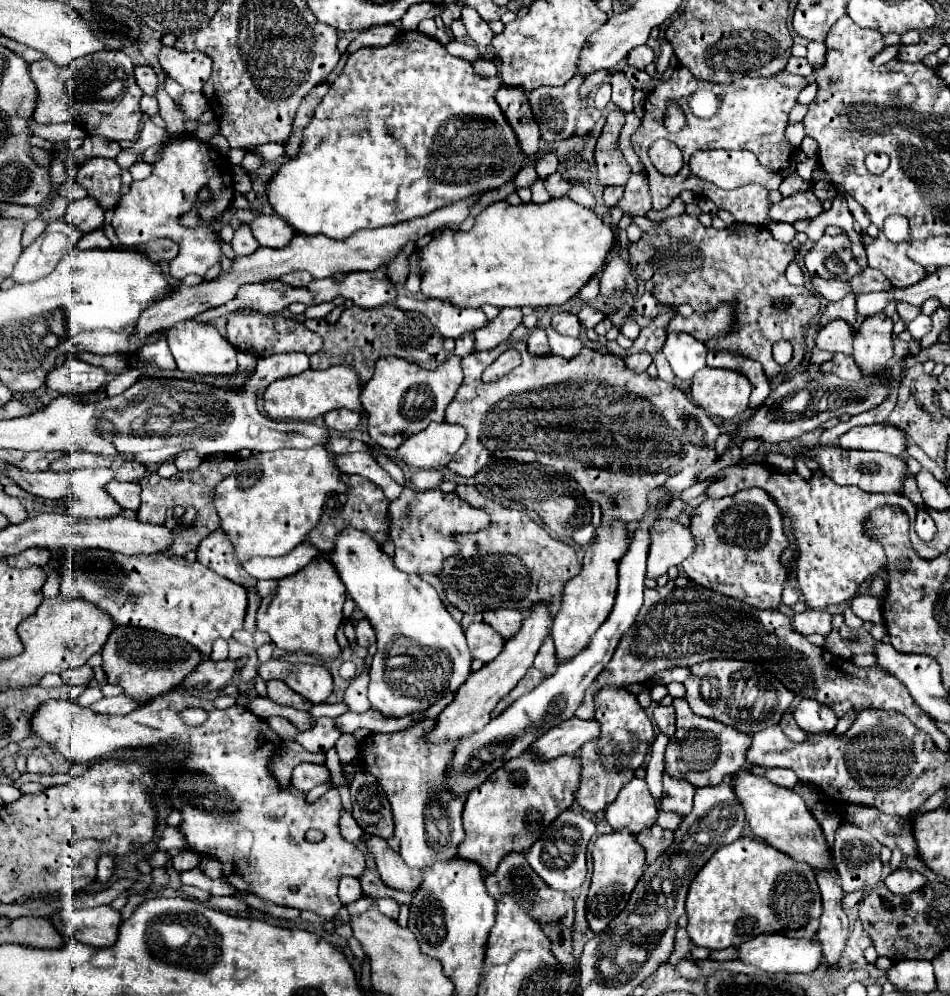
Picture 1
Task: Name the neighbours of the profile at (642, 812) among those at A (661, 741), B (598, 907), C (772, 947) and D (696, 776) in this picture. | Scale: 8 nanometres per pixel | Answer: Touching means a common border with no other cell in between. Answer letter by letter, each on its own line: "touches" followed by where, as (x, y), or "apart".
A: touches (651, 793)
B: touches (627, 828)
C: apart
D: apart

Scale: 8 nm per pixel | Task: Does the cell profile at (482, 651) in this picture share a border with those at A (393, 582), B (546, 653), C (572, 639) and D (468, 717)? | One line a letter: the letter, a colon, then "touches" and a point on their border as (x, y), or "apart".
A: touches (467, 645)
B: apart
C: apart
D: touches (498, 654)

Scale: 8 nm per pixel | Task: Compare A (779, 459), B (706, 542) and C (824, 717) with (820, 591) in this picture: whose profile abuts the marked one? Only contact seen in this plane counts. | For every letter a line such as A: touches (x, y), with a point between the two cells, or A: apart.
A: touches (780, 469)
B: touches (748, 488)
C: apart

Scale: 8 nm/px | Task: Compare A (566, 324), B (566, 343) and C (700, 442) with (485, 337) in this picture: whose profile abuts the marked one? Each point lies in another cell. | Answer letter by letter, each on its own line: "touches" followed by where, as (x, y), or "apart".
A: apart
B: apart
C: touches (493, 347)

